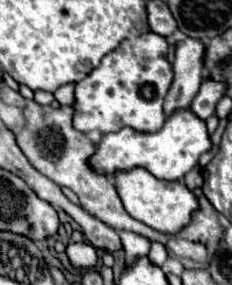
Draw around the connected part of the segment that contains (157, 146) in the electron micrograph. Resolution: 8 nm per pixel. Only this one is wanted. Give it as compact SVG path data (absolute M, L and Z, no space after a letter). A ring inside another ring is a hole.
M176 111L156 133L138 133L130 127L124 127L116 133L104 135L102 141L96 145L96 153L88 157L88 165L92 165L96 173L104 173L104 175L118 173L120 169L144 167L156 179L178 181L198 163L200 155L210 147L212 145L204 121L198 119L192 111Z

